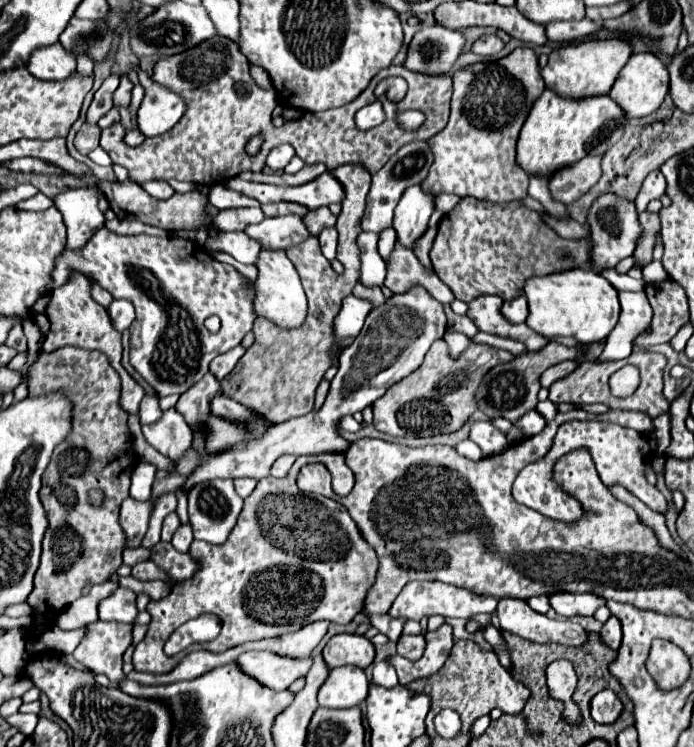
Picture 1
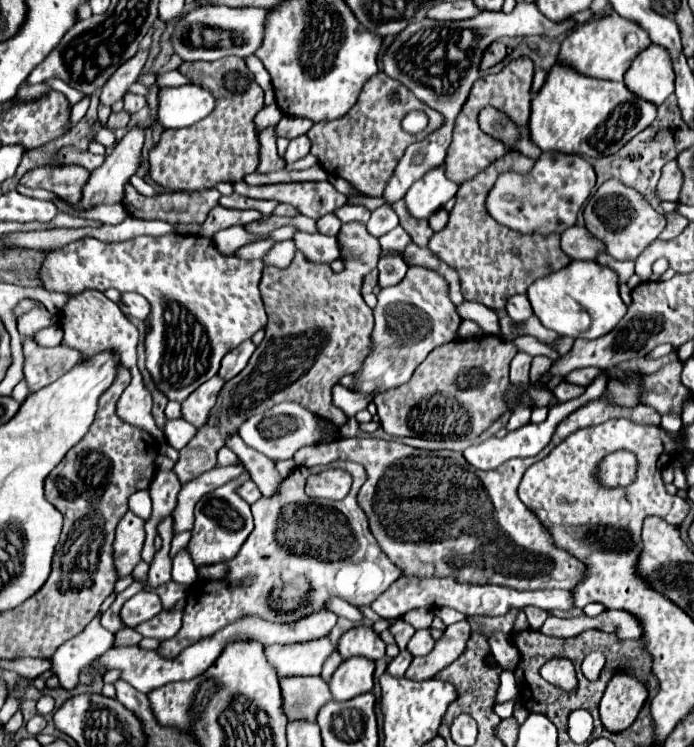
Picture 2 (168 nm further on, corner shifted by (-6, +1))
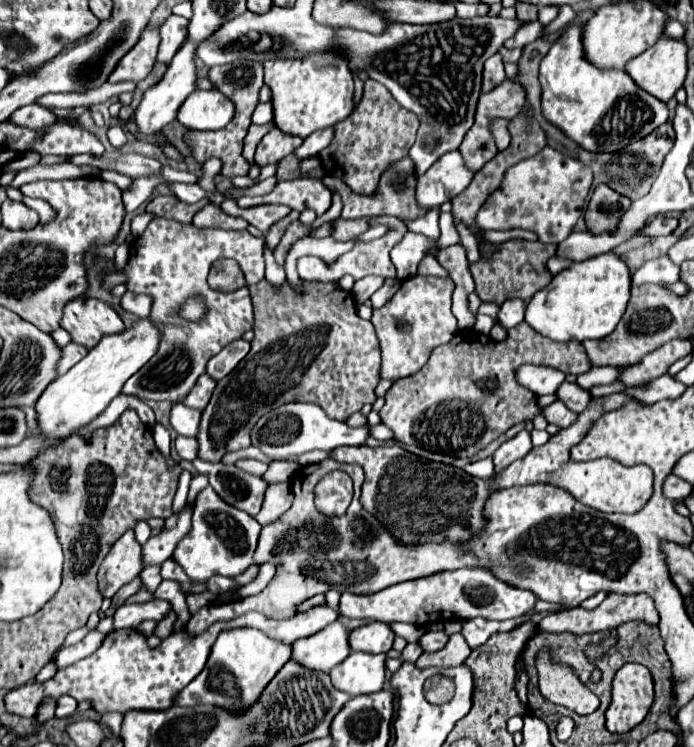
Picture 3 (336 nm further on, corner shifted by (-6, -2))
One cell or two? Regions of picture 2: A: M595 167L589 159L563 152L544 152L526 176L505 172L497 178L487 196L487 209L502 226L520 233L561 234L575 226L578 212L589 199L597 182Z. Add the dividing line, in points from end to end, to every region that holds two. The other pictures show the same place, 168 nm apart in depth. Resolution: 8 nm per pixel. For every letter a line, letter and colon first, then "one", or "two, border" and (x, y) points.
A: one

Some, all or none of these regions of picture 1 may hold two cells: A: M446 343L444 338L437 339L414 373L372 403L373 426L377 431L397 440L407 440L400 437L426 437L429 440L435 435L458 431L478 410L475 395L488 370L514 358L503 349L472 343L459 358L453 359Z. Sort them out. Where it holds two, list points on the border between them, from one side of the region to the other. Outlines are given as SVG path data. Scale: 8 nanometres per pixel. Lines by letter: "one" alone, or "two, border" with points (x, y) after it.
A: one

